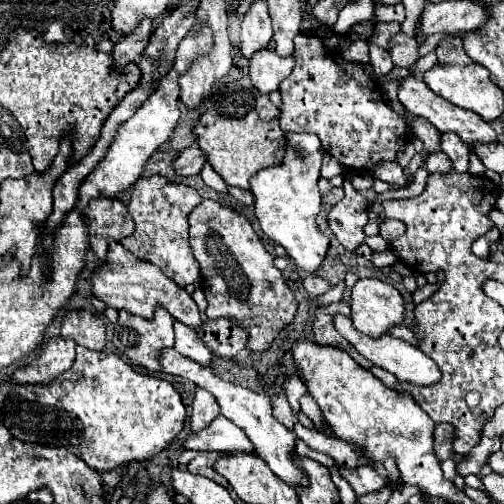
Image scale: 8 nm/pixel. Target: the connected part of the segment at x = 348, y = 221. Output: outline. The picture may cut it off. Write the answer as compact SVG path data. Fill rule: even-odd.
M344 170L344 176L348 176L348 180L344 180L346 196L328 214L328 226L346 250L356 250L356 246L364 242L364 224L368 222L370 208L370 202L350 184L354 174L354 170Z

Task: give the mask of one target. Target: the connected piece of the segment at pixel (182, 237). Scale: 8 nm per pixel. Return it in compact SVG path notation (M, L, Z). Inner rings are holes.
M164 176L140 178L132 186L132 196L128 202L128 212L132 214L136 228L126 240L122 240L122 246L140 260L158 266L178 286L184 288L186 284L192 284L196 278L200 278L200 266L190 250L186 216L200 200L202 196L194 188L168 182Z

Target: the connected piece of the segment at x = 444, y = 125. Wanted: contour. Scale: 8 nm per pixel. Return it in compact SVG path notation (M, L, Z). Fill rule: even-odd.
M406 76L400 80L400 88L398 88L398 100L404 104L404 108L420 118L426 118L428 122L432 122L440 132L456 132L468 146L474 146L476 142L496 142L496 132L490 128L488 122L480 120L478 114L452 106L448 100L442 100L440 96L434 96L434 92L430 92L430 88L426 88L424 80L420 76Z

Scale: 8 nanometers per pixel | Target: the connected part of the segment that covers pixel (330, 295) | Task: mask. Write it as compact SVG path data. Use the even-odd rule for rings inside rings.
M340 280L340 282L338 282L336 286L332 286L324 296L318 296L320 304L328 304L328 302L338 302L338 300L342 300L344 288L346 288L346 284L344 284L344 280Z

